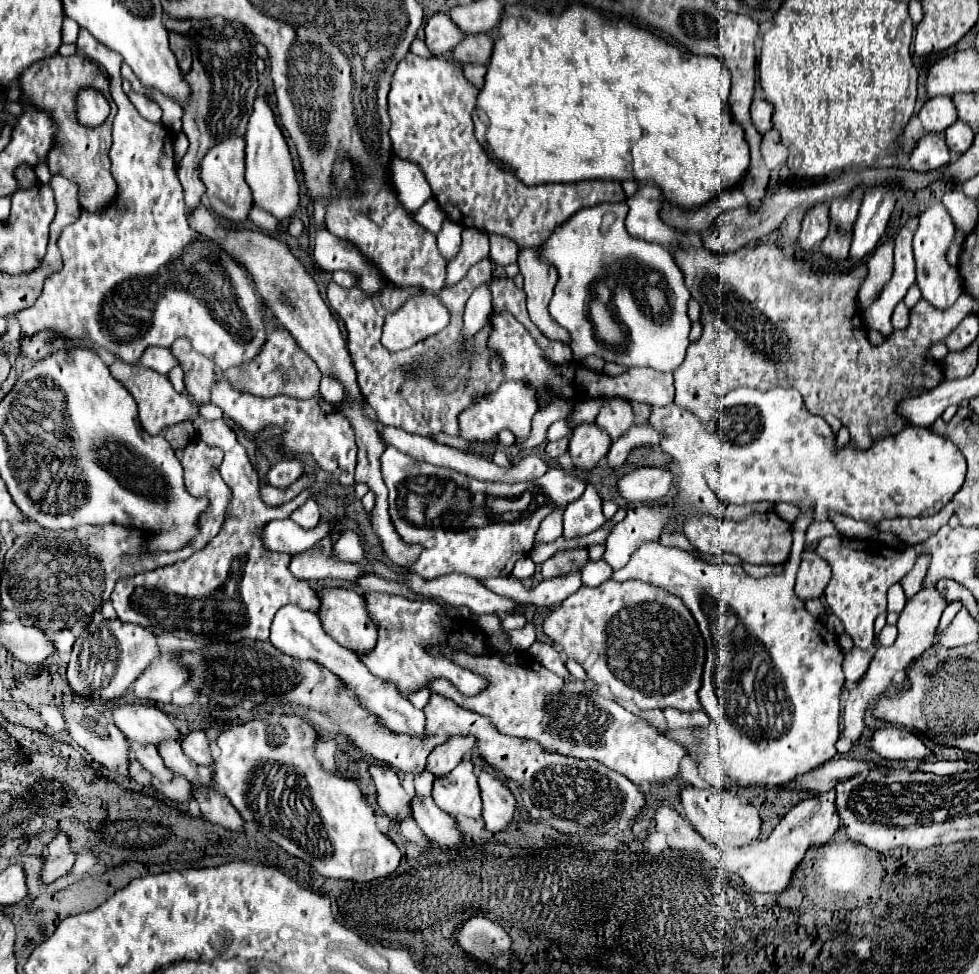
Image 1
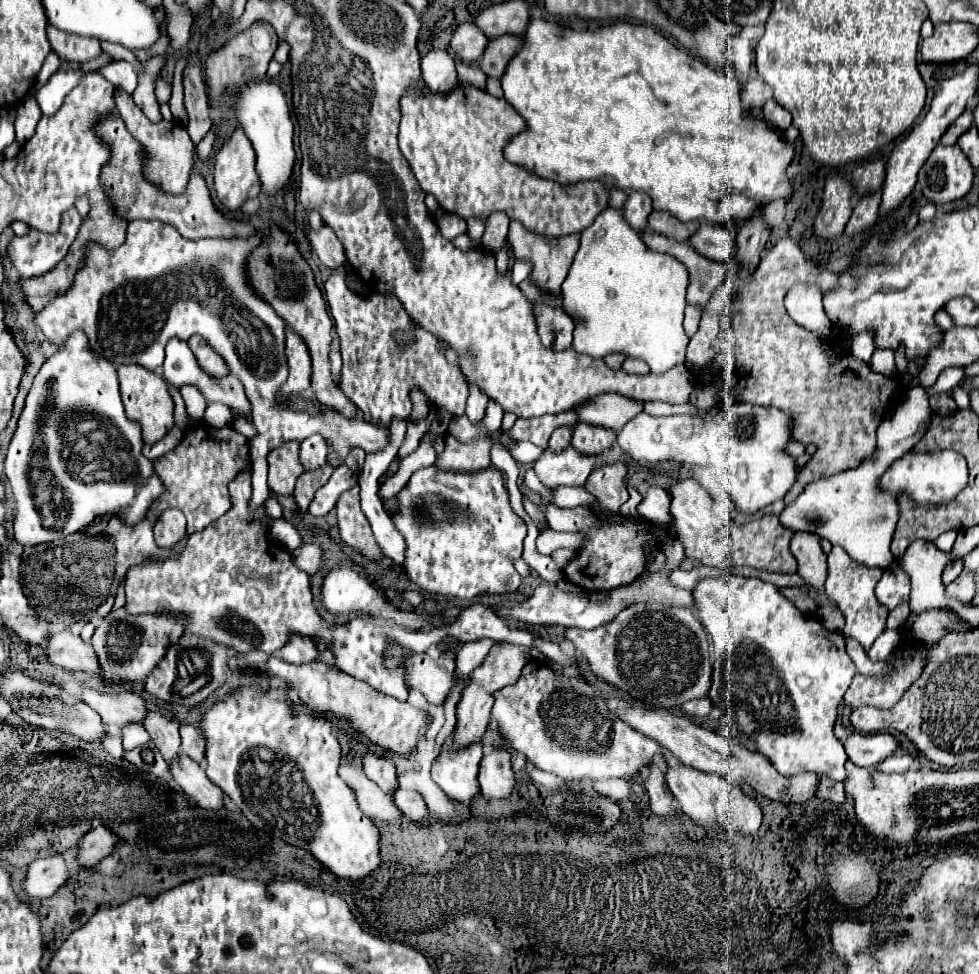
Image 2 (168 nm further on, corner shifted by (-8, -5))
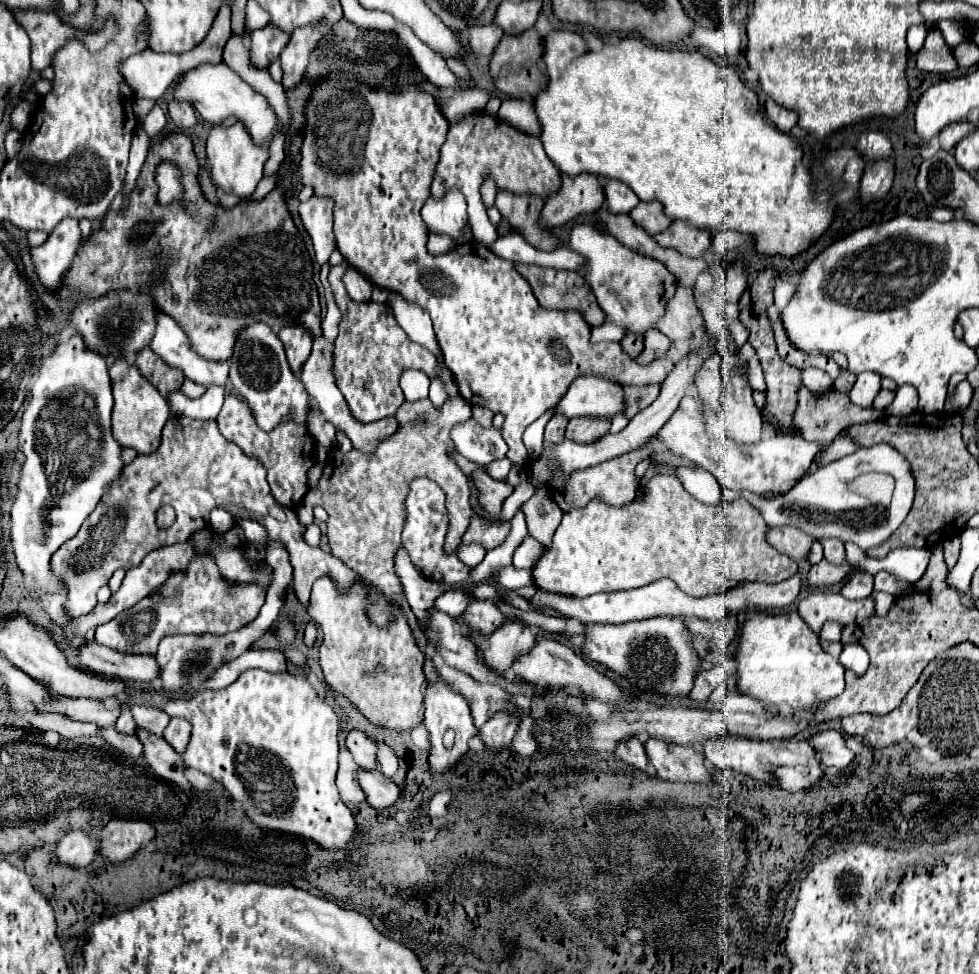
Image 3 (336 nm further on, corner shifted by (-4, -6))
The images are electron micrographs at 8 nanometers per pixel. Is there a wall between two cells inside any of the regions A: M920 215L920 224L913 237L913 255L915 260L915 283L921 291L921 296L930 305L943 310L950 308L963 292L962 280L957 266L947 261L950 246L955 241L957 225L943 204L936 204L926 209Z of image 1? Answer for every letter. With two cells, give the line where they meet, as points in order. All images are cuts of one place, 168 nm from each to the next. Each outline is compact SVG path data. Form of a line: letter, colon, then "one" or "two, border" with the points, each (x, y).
A: one

